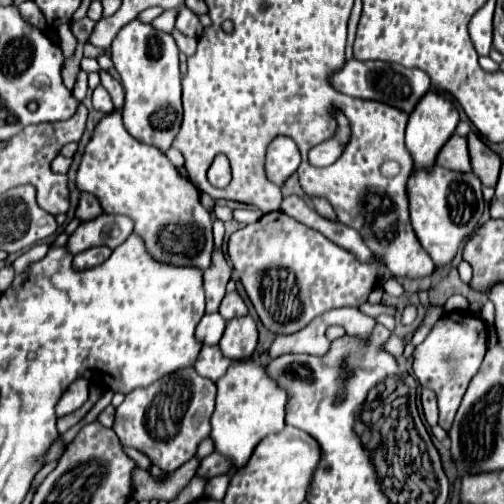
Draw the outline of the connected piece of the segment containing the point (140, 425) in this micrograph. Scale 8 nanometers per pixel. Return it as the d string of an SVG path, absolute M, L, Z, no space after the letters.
M194 368L176 370L148 388L130 392L116 408L114 432L124 446L140 450L164 472L174 472L196 454L198 444L210 434L214 398L216 384L212 380L202 378Z

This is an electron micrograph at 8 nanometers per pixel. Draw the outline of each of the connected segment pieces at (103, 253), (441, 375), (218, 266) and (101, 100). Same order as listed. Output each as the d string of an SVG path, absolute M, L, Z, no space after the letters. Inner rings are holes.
M106 246L94 247L88 250L84 250L80 254L80 258L76 256L74 258L74 266L84 270L84 268L92 268L92 266L98 266L102 264L106 258L109 258L111 255L111 250Z
M446 312L430 330L426 340L414 348L412 352L412 368L414 378L420 386L426 386L434 390L438 398L438 424L448 432L452 426L452 420L456 416L456 410L462 402L462 396L472 380L472 376L478 372L484 354L486 354L486 342L488 342L488 328L486 322L480 316L474 316L472 312ZM456 362L456 376L448 376L448 368Z
M214 248L212 264L208 272L204 272L204 288L206 288L206 312L218 312L218 306L226 294L226 284L230 280L230 264L224 256L222 248Z
M98 86L98 88L94 90L94 94L92 94L92 104L94 104L96 110L100 110L100 112L104 112L104 114L110 114L110 112L114 110L114 104L112 104L112 100L110 100L110 94L108 94L102 86Z

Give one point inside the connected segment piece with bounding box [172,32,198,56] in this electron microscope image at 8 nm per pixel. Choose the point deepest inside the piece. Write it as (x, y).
(187, 45)

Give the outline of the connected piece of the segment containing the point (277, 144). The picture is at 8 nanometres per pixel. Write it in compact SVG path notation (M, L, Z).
M278 136L268 146L268 154L266 154L268 180L282 186L286 182L286 178L296 172L298 166L300 166L300 152L298 152L296 142L292 138Z

